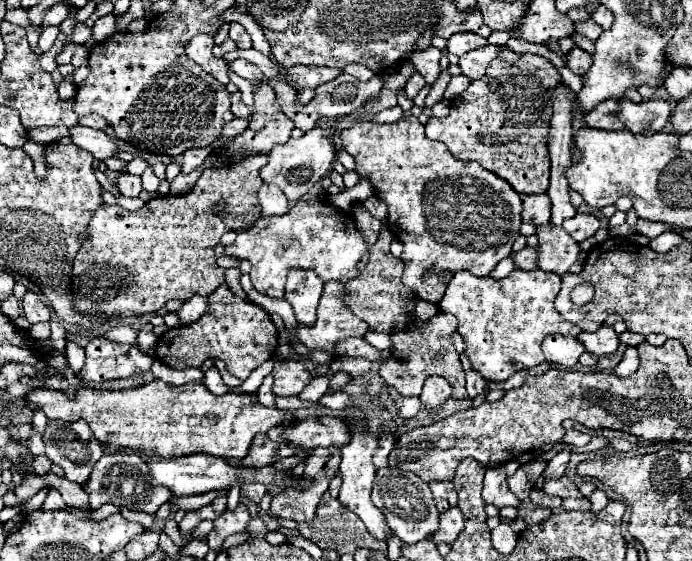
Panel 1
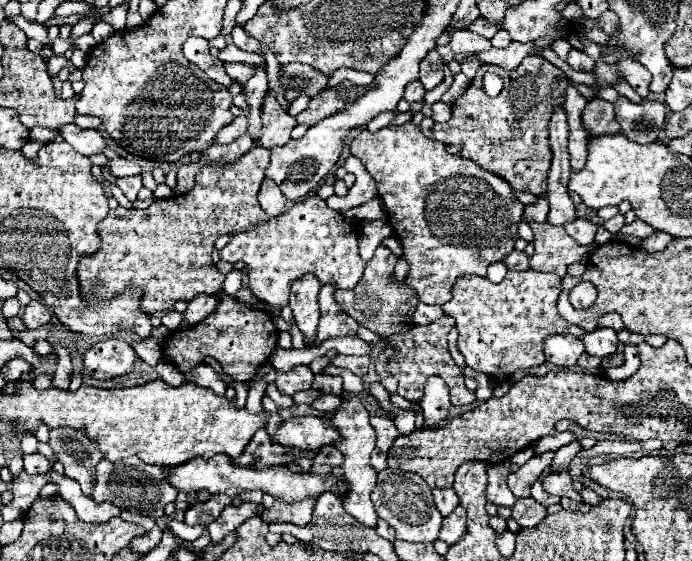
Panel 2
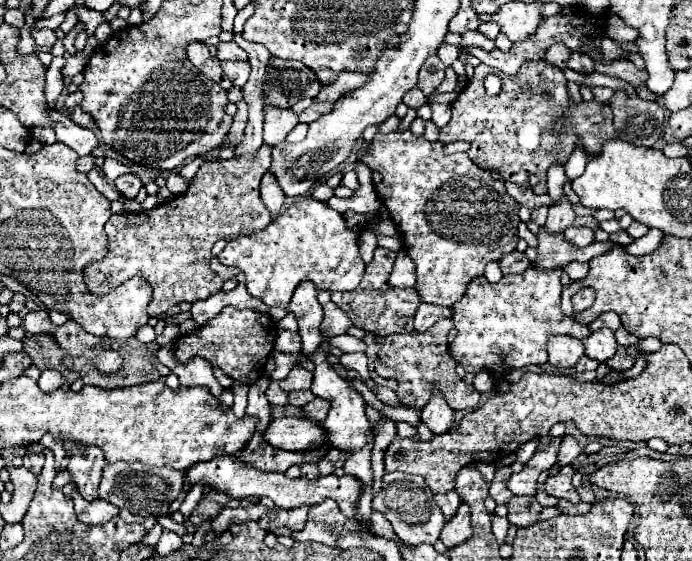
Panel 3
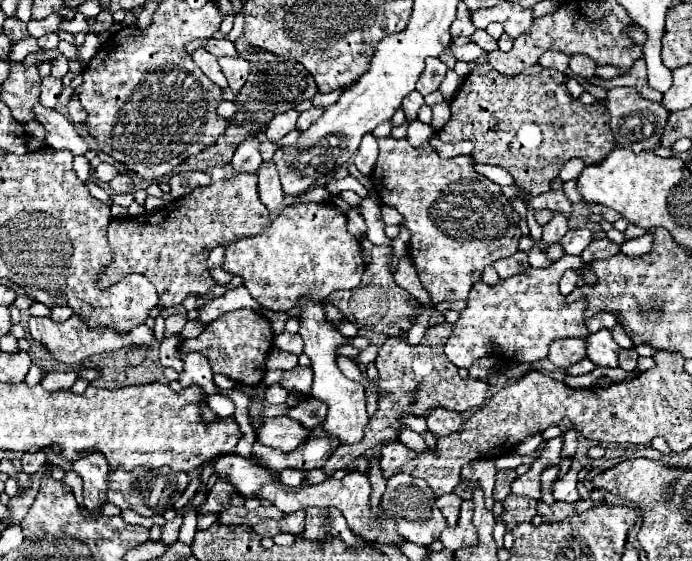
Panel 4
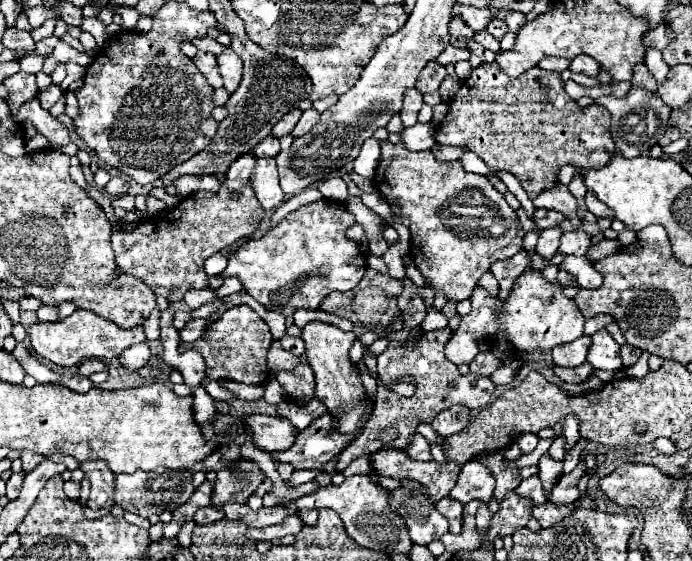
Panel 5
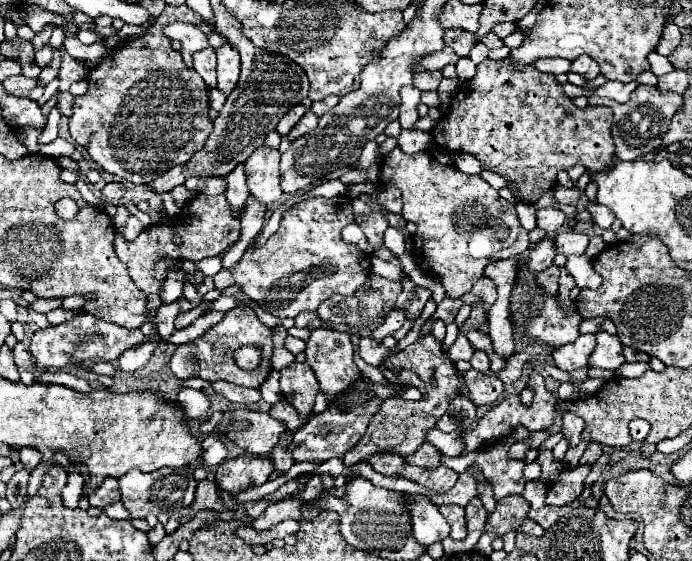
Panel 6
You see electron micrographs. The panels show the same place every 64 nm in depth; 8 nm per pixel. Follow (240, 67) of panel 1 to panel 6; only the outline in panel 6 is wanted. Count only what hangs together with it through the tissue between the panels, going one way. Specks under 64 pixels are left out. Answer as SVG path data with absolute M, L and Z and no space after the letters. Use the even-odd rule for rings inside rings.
M230 42L218 46L216 54L218 54L218 66L216 66L218 86L216 88L228 96L236 86L236 78L240 76L240 54L236 52L236 46L232 46Z

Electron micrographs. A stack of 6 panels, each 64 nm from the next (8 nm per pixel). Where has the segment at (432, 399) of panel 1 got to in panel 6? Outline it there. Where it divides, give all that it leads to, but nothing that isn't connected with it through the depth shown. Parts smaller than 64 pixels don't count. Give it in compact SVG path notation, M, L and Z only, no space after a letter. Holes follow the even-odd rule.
M456 396L446 414L438 420L438 428L442 432L454 432L454 430L468 430L476 420L476 406L464 398L464 396Z

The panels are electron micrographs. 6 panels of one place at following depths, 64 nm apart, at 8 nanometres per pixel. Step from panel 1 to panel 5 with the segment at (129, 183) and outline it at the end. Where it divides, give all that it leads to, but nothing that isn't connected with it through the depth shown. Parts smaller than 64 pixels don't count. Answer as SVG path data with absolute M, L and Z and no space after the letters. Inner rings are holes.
M112 178L106 186L104 186L104 192L110 194L110 196L122 196L128 192L128 182L124 178Z

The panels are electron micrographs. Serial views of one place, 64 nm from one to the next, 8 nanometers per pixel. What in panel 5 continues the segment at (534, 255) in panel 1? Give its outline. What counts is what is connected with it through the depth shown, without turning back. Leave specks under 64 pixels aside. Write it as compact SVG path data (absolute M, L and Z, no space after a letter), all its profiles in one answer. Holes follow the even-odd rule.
M522 250L516 256L512 256L508 260L494 262L490 266L492 274L496 276L496 280L500 284L500 294L498 294L500 296L500 306L504 306L504 302L506 302L506 298L508 298L508 294L510 294L514 282L516 282L516 278L526 270L526 264L528 264L528 252Z

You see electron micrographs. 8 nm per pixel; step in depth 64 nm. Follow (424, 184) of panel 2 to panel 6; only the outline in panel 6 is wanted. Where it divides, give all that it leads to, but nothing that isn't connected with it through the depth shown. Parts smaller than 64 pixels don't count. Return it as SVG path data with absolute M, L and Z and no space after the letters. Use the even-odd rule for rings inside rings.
M394 148L392 154L384 156L382 160L380 186L394 186L402 192L402 216L418 226L416 234L412 236L412 258L426 274L438 276L442 280L442 286L450 298L460 298L460 294L466 294L472 284L482 276L488 262L506 260L530 248L528 230L524 230L518 222L514 204L498 198L498 190L494 190L480 176L468 176L454 166L442 166L426 152L404 154L400 148Z

